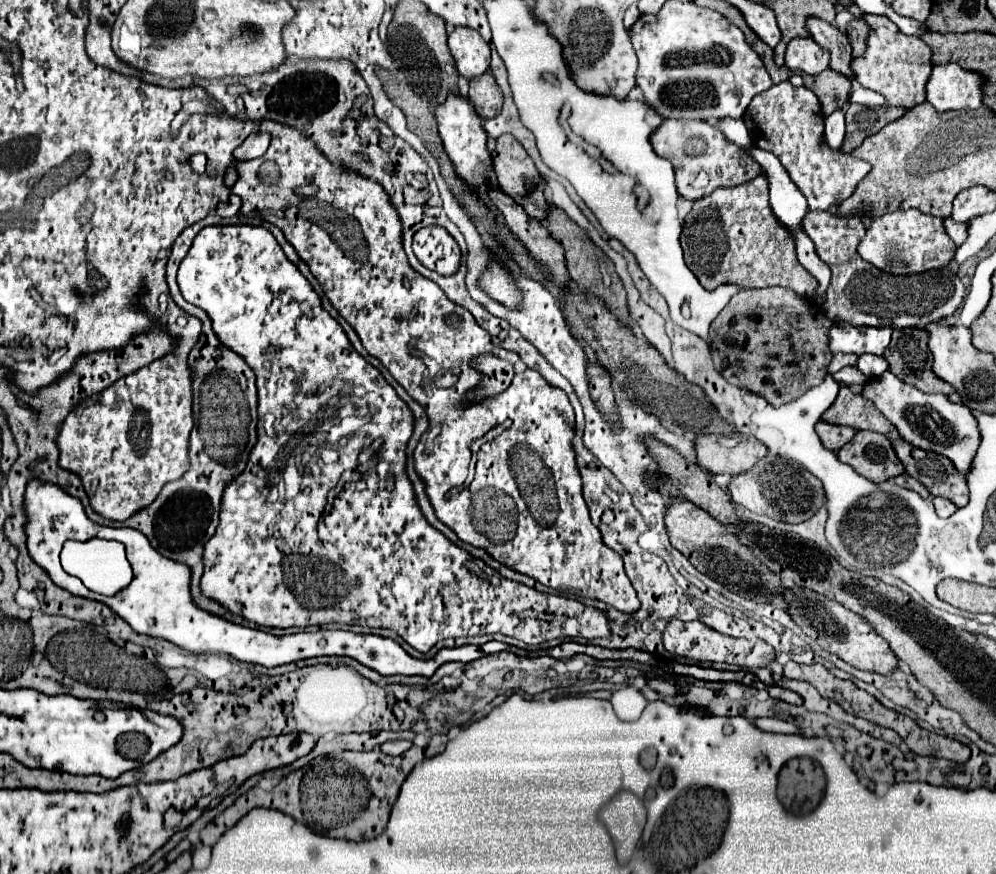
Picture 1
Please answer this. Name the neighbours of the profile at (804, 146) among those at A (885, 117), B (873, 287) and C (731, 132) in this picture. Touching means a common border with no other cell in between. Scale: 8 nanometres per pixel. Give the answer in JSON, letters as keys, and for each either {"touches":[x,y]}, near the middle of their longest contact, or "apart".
{"A":{"touches":[844,151]},"B":{"touches":[818,210]},"C":{"touches":[748,131]}}

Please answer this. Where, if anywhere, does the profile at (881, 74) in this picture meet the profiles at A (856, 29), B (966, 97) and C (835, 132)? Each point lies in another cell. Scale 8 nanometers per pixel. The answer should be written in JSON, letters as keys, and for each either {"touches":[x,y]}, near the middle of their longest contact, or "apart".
{"A":{"touches":[865,37]},"B":{"touches":[927,82]},"C":"apart"}

